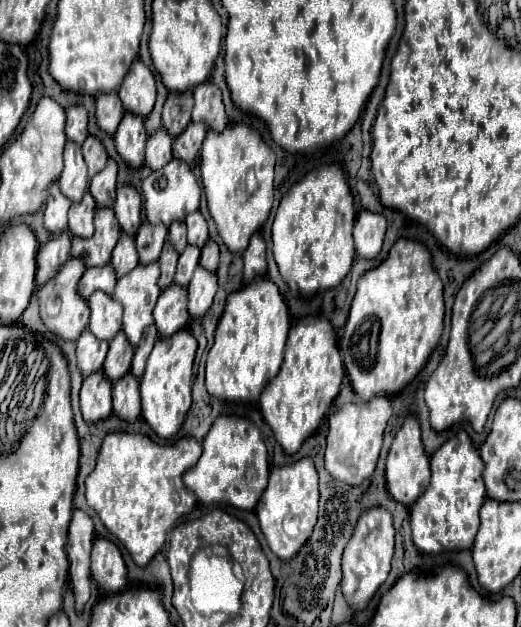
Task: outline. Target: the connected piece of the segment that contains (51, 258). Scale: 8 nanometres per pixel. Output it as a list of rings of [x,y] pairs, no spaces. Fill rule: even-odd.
[[[68,232],[60,236],[52,236],[42,250],[38,252],[38,268],[36,268],[36,286],[42,288],[52,276],[66,264],[70,258],[70,236]]]

